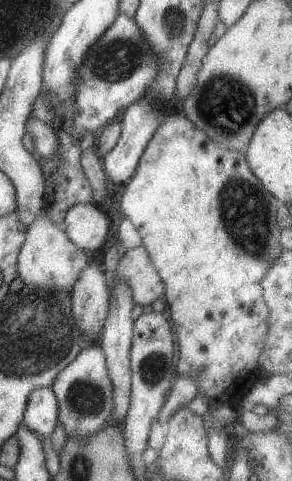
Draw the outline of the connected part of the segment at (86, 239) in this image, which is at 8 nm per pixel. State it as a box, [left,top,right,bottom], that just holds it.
[62,203,109,255]

